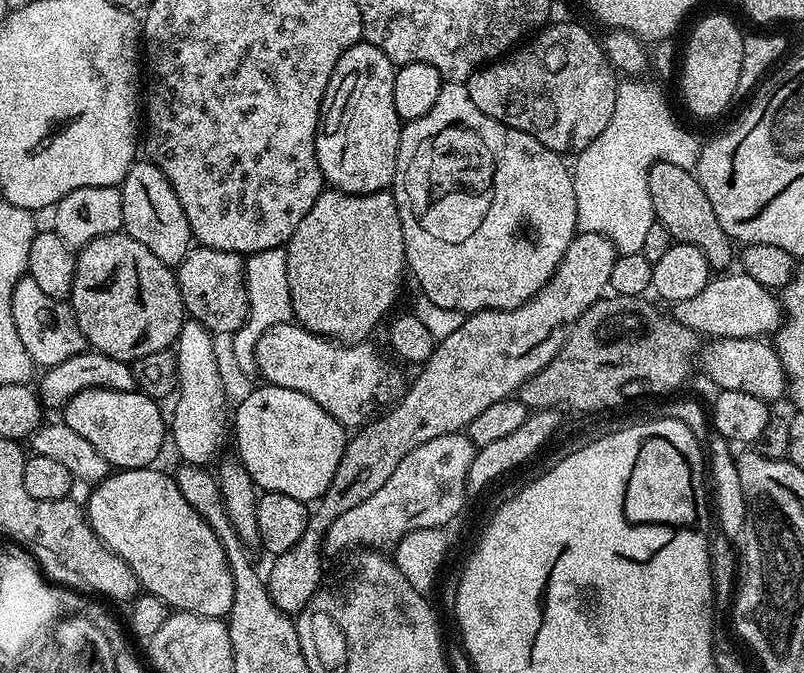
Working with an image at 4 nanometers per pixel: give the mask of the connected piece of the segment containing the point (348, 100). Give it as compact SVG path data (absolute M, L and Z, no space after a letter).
M361 42L350 46L342 58L338 58L338 66L334 66L334 74L326 86L324 104L320 107L320 125L316 131L316 157L325 181L335 191L350 194L374 194L391 189L398 146L400 145L400 129L402 121L394 106L394 80L397 65L393 64L378 46Z

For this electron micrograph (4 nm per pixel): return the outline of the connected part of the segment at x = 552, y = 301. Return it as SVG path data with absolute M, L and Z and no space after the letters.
M580 232L566 248L566 254L562 258L560 267L556 273L542 286L542 290L534 293L529 300L517 308L491 308L485 312L474 312L465 315L462 326L454 331L450 337L439 341L435 345L433 353L428 361L424 362L420 372L412 380L408 393L389 410L385 416L377 415L369 419L355 433L356 436L347 441L342 454L342 462L338 462L338 470L334 470L334 478L330 478L330 486L315 501L314 507L308 514L308 525L296 545L290 550L279 553L272 564L272 569L266 572L266 585L268 594L273 602L289 614L299 614L305 606L314 598L314 594L320 591L322 581L320 575L324 572L324 564L320 561L324 546L324 535L330 530L330 522L338 518L338 514L346 514L354 506L366 502L370 494L377 490L394 474L398 462L422 446L422 442L430 442L430 438L442 438L442 434L454 434L464 432L482 410L494 406L494 402L502 402L513 394L519 393L520 387L542 370L558 354L558 350L564 345L564 340L576 319L589 308L595 300L601 299L609 291L610 270L614 270L614 262L618 253L612 240L602 234L590 234Z

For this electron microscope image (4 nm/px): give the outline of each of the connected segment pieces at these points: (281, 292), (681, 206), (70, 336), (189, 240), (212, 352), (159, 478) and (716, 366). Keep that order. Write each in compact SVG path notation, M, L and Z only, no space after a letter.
M275 248L274 250L262 250L261 252L251 253L247 257L244 266L244 284L248 288L248 320L236 332L231 333L232 356L236 359L236 364L244 372L250 374L256 372L256 347L258 338L268 328L276 324L286 324L293 319L292 303L290 302L290 282L288 281L288 254L284 248Z
M660 160L648 172L648 185L650 202L656 211L657 221L666 226L666 230L670 230L673 241L698 246L698 250L706 254L706 262L714 270L728 270L733 267L733 241L729 240L726 230L722 230L722 222L718 222L718 214L714 214L714 206L710 206L710 198L706 198L706 190L702 190L696 180L695 171L674 166L674 162Z
M28 275L14 286L10 310L14 310L14 326L18 329L18 338L22 338L22 346L26 346L30 358L41 369L58 366L58 362L66 362L66 358L74 358L74 354L82 354L88 348L88 339L78 326L71 303L50 298L50 294L44 293Z
M140 159L133 163L124 175L123 184L119 185L123 231L130 238L142 242L142 246L146 246L146 250L150 250L150 254L154 254L154 258L163 264L178 265L194 244L190 222L186 222L186 210L182 210L182 202L178 202L178 194L174 194L174 186L170 186L166 174L162 174L162 170L147 159Z
M188 318L185 319L182 330L178 334L178 338L176 339L174 345L176 361L178 362L178 391L174 396L174 401L176 400L176 409L173 410L172 416L170 412L170 444L171 447L172 444L174 447L176 447L177 454L181 456L179 459L186 464L198 464L201 466L211 465L211 460L214 459L213 461L215 461L217 457L221 455L219 452L224 448L224 439L226 439L227 436L229 439L230 436L230 408L227 408L228 396L226 393L224 393L224 376L222 373L220 373L220 364L218 361L216 361L216 344L212 340L215 340L213 333L209 332L206 326L202 326L197 320Z
M149 466L146 468L126 468L123 470L113 471L107 478L100 481L91 489L92 492L88 496L88 504L86 503L86 515L88 517L88 525L94 530L94 534L100 538L100 541L108 547L111 552L118 554L118 558L122 558L130 566L130 570L134 570L134 574L138 578L141 589L144 592L154 594L158 598L162 598L162 602L166 602L169 609L178 612L189 612L190 614L198 614L199 616L218 616L227 617L230 606L234 602L234 578L228 569L228 559L222 550L222 546L218 542L218 538L214 534L214 530L210 530L210 526L206 526L206 522L202 522L202 518L198 514L198 510L194 510L194 506L190 506L190 502L186 502L186 498L182 498L182 490L178 490L175 479L171 475L168 476L164 472L159 472L159 467Z
M712 338L699 349L698 364L720 390L742 390L769 402L785 399L788 392L788 375L784 372L775 347L764 338Z

